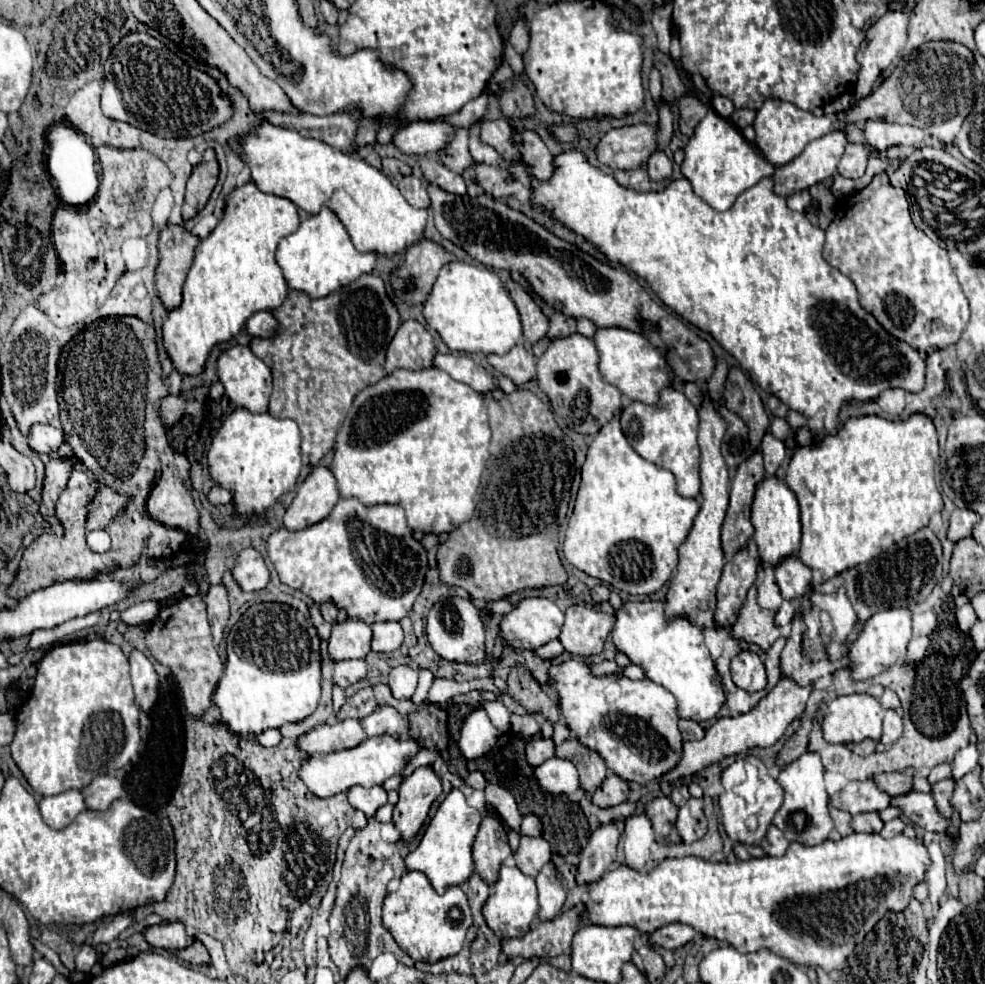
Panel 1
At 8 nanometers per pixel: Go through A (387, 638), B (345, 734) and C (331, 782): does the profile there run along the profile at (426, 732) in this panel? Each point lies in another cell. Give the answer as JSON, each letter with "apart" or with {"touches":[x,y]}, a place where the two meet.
{"A":"apart","B":"apart","C":{"touches":[416,740]}}

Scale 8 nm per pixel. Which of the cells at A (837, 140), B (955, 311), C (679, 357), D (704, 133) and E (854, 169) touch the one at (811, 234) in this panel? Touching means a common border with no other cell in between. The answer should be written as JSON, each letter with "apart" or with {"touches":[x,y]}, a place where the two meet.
{"A":{"touches":[774,190]},"B":{"touches":[858,300]},"C":{"touches":[669,309]},"D":{"touches":[734,200]},"E":"apart"}

